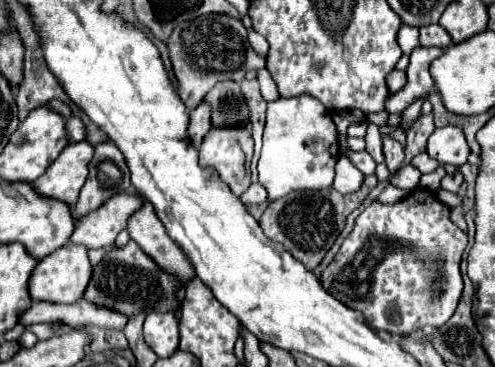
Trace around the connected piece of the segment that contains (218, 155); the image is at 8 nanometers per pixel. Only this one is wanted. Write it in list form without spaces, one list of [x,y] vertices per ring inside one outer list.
[[[213,128],[199,148],[199,164],[213,168],[235,196],[241,196],[251,180],[245,172],[245,154],[237,142],[237,134],[249,134],[247,128]]]

